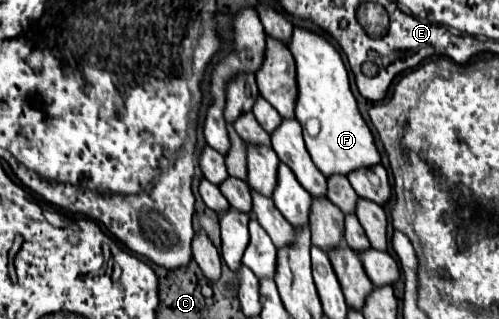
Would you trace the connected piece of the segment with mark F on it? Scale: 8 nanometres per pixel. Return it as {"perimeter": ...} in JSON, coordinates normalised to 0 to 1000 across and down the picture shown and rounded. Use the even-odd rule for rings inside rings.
{"perimeter":[[[591,85],[575,135],[591,210],[595,210],[595,317],[591,367],[607,398],[615,473],[639,536],[659,555],[667,542],[695,549],[715,524],[743,524],[764,505],[747,448],[743,404],[715,342],[715,317],[699,273],[695,216],[679,160],[639,103],[607,85]]]}

